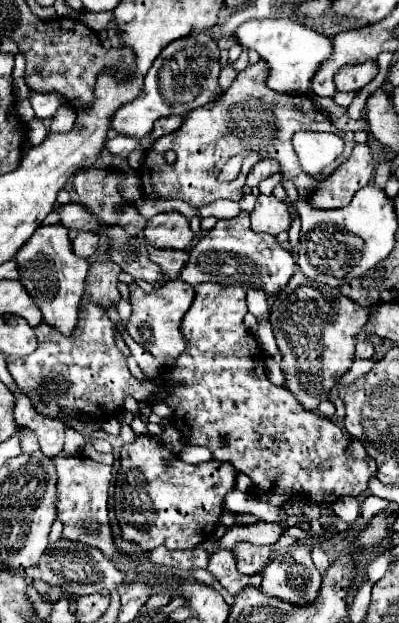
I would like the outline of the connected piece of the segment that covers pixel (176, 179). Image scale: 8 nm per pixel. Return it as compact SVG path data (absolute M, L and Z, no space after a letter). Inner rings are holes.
M258 59L258 63L248 65L244 71L238 73L238 77L234 79L234 83L216 99L212 101L212 105L204 105L204 109L196 109L196 113L186 115L182 127L176 133L164 135L158 141L154 141L154 145L146 151L144 163L140 167L140 177L142 177L142 189L144 195L148 199L182 199L186 203L212 203L216 199L232 199L238 201L242 195L242 187L246 181L248 171L252 169L252 165L256 165L262 159L272 159L276 157L276 161L280 163L280 171L282 171L282 181L292 181L300 193L302 201L308 201L306 197L310 197L310 177L306 177L298 165L296 153L292 149L292 137L298 131L332 131L332 133L340 133L330 117L322 111L316 109L314 101L308 95L296 95L296 93L272 93L272 89L268 89L264 85L264 81L268 79L268 65L264 65L264 61ZM168 149L174 149L178 159L174 165L166 163L164 153ZM234 155L242 155L244 163L242 163L242 171L234 181L218 181L218 175L222 171L222 167L226 165L226 161Z

